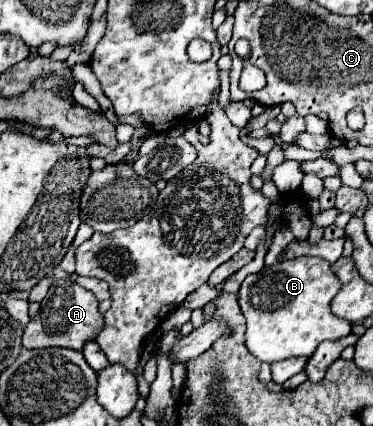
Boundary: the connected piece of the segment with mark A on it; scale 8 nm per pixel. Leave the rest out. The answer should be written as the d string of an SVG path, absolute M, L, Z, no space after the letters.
M56 282L46 298L42 300L42 310L36 318L26 324L24 330L24 348L72 348L82 352L82 348L96 340L100 330L104 328L104 318L98 310L98 300L92 292L80 288L76 282Z

